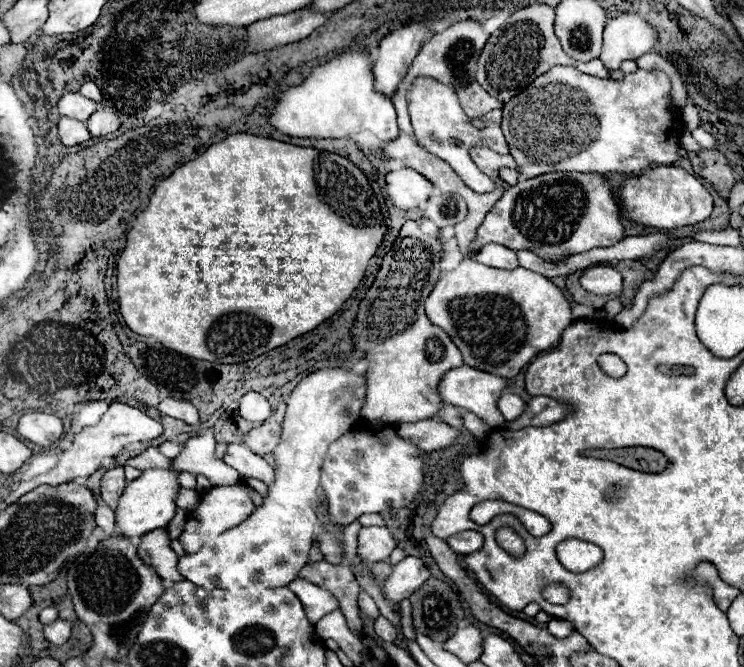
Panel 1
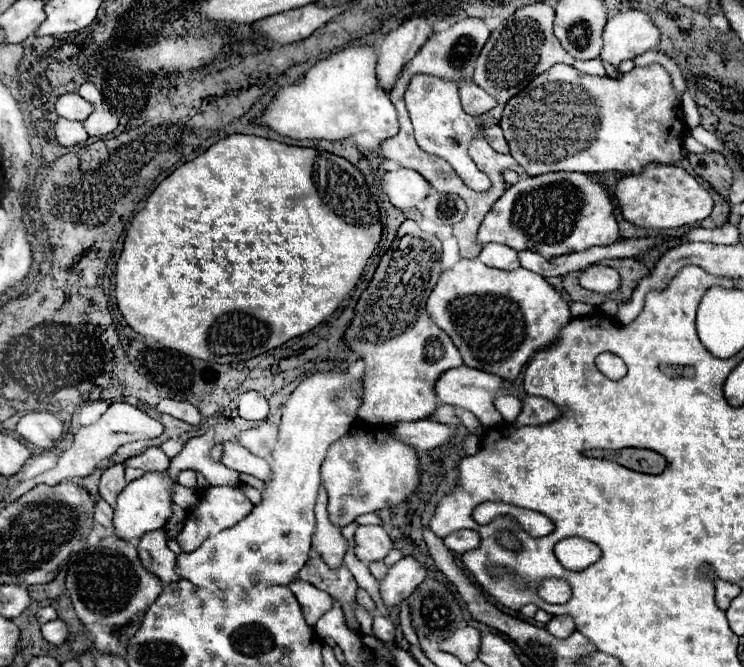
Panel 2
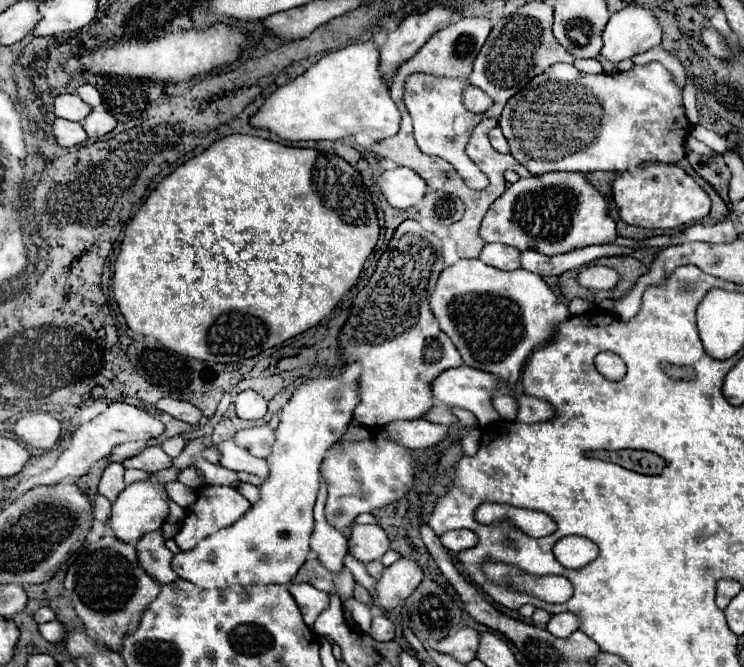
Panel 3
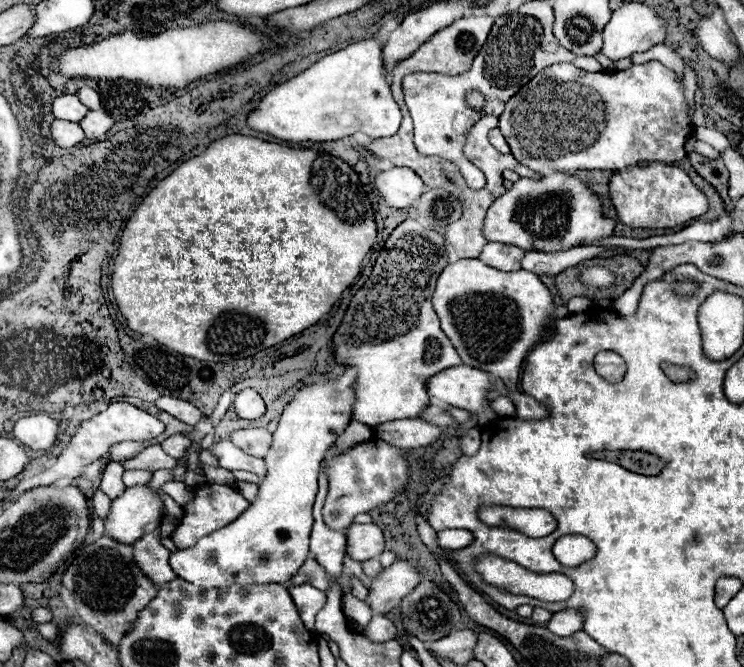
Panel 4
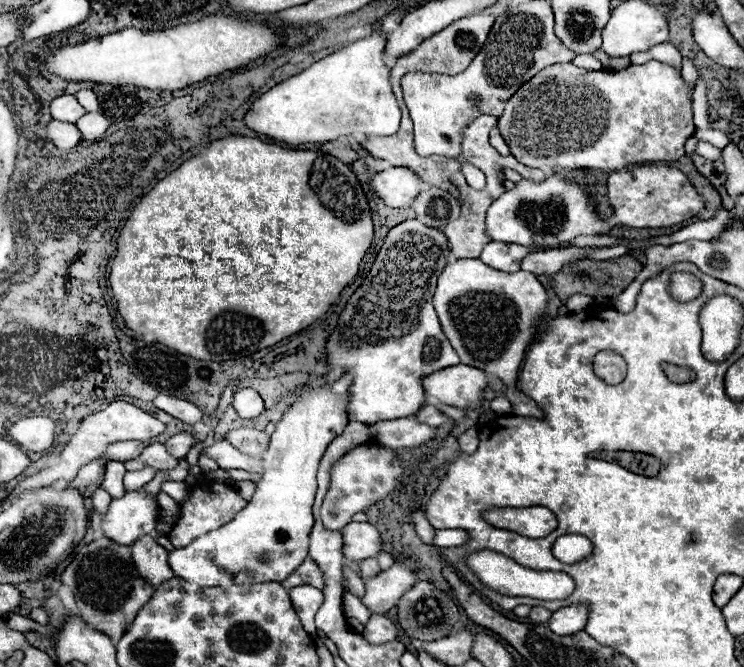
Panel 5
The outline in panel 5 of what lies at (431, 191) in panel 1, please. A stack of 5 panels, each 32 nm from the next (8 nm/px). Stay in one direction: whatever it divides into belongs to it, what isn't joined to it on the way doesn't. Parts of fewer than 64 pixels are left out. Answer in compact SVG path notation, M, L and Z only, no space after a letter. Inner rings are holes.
M388 168L384 172L378 172L372 180L372 186L376 194L386 202L386 206L392 208L406 208L420 196L422 180L408 168Z

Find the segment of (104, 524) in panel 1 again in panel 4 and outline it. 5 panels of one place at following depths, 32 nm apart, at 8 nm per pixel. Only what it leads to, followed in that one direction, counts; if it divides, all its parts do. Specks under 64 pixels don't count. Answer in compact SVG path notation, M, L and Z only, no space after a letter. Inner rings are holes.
M98 490L94 494L94 498L92 498L92 508L94 508L94 516L104 520L108 516L108 512L110 512L110 498L104 492Z

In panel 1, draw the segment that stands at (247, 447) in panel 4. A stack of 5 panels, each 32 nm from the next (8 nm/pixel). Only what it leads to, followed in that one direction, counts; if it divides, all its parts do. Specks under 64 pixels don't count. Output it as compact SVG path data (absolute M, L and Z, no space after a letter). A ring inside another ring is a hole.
M266 422L266 424L262 424L260 428L254 428L252 432L248 432L246 438L244 438L244 444L246 444L252 452L256 452L258 456L270 454L270 452L276 448L278 440L280 440L280 430L282 430L280 424L276 424L276 422Z

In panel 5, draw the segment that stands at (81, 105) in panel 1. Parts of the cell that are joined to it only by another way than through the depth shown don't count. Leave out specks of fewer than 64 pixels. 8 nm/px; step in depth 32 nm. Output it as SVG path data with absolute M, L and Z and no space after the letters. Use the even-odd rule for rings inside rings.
M64 94L58 96L50 102L50 114L54 120L64 120L64 122L76 122L80 116L86 114L86 110L78 104L76 96Z

